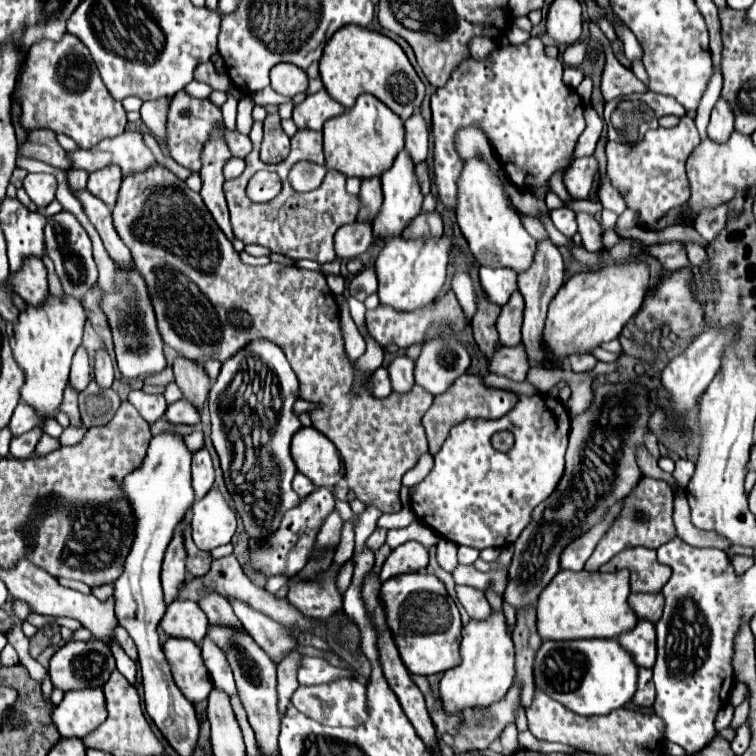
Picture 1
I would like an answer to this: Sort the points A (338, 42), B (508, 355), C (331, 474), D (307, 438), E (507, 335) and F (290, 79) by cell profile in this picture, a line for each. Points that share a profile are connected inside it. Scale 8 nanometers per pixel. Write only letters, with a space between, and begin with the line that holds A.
A
B
C D
E
F

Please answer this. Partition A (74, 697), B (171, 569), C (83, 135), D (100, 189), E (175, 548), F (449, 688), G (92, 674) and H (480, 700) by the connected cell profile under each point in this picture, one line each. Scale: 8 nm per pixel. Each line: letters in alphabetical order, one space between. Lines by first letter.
A
B E
C
D
F H
G

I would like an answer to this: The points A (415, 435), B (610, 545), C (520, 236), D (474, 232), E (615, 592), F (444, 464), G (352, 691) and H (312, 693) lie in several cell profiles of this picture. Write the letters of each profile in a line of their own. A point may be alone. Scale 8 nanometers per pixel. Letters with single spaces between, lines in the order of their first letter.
A
B
C D
E
F
G H

